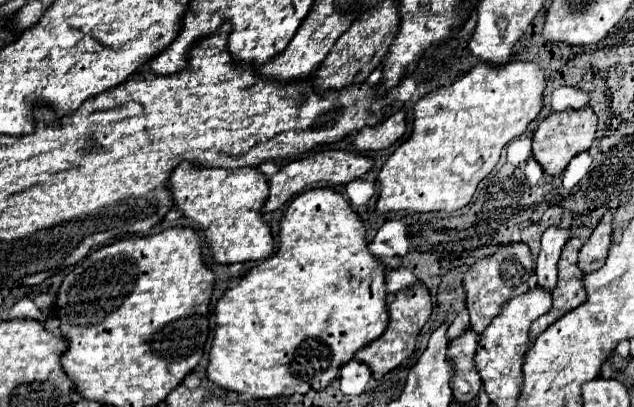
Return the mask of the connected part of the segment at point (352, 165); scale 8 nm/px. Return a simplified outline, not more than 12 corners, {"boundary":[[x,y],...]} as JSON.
{"boundary":[[328,149],[284,165],[262,213],[316,185],[346,185],[372,161]]}

